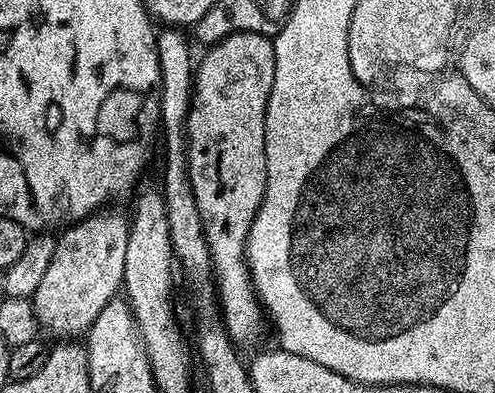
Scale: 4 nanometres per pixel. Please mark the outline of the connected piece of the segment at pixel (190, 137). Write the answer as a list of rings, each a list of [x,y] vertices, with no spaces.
[[[237,32],[233,36],[221,39],[220,42],[212,45],[208,49],[207,55],[203,59],[198,59],[193,70],[193,89],[191,91],[191,110],[187,113],[187,160],[189,162],[189,176],[193,184],[193,192],[197,200],[197,208],[201,212],[203,230],[207,233],[207,243],[211,249],[211,265],[219,293],[221,305],[221,315],[223,323],[227,326],[227,335],[232,342],[242,344],[242,342],[255,342],[263,334],[263,318],[265,322],[265,310],[259,300],[259,295],[255,292],[255,283],[251,280],[251,269],[247,266],[247,237],[249,228],[259,211],[259,205],[265,192],[267,183],[267,173],[265,172],[265,108],[269,104],[269,92],[273,88],[275,79],[275,44],[266,34],[254,34],[253,32]]]

